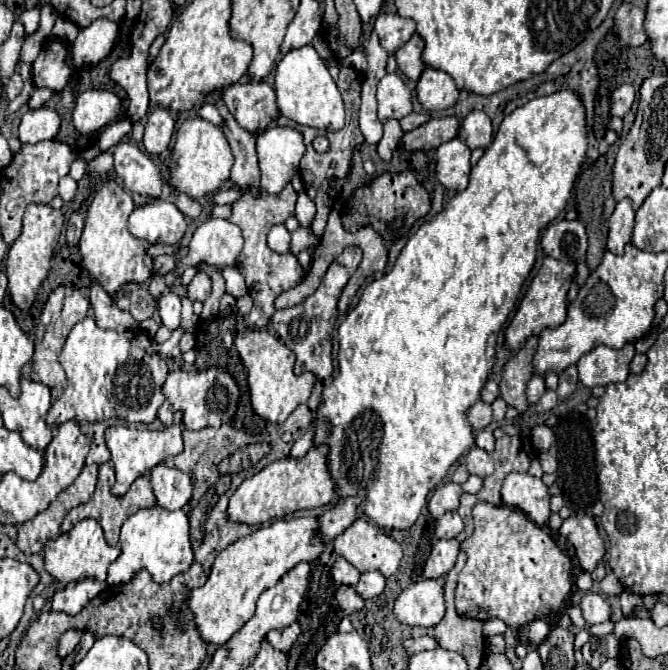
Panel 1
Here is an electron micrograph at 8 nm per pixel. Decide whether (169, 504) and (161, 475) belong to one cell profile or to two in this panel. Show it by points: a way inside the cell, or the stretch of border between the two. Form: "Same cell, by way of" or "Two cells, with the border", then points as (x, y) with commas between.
Same cell, by way of (166, 477)

